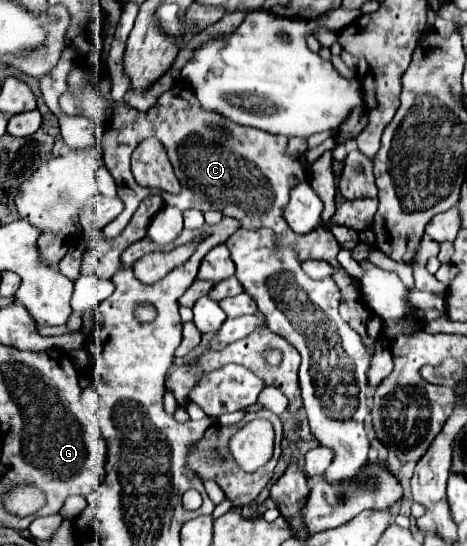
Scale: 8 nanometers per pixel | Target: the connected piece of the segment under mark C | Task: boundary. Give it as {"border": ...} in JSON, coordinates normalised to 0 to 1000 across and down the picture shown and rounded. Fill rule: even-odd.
{"border":[[[381,145],[381,152],[364,167],[347,170],[334,192],[321,196],[317,203],[296,203],[270,189],[244,185],[236,233],[218,247],[214,266],[223,273],[227,310],[248,332],[253,361],[266,368],[266,386],[236,412],[227,412],[223,430],[231,434],[253,430],[278,405],[291,379],[304,372],[308,346],[291,339],[278,317],[278,284],[296,269],[300,258],[308,258],[313,251],[334,251],[355,269],[373,317],[385,324],[385,335],[390,335],[390,353],[381,357],[351,353],[355,375],[368,375],[390,386],[407,379],[420,379],[428,386],[463,383],[475,394],[505,397],[522,419],[582,419],[591,452],[617,449],[621,456],[638,463],[642,478],[660,478],[660,474],[702,478],[719,493],[711,511],[732,529],[728,562],[737,566],[728,570],[728,577],[775,617],[779,636],[788,639],[788,650],[797,654],[801,632],[814,625],[809,617],[818,610],[822,588],[814,588],[805,573],[792,573],[788,559],[779,559],[771,518],[754,511],[719,478],[719,467],[728,460],[724,441],[715,438],[707,423],[694,423],[694,419],[630,434],[630,423],[612,412],[604,397],[604,383],[617,372],[621,346],[634,335],[655,332],[655,313],[647,310],[638,291],[608,284],[617,255],[604,247],[582,247],[582,244],[540,236],[540,233],[518,233],[505,225],[501,225],[501,251],[475,251],[475,247],[458,247],[458,240],[450,236],[458,222],[471,222],[475,233],[493,229],[493,222],[484,222],[467,207],[437,203],[433,192],[420,185],[420,174],[411,170],[411,163],[394,156],[394,145]],[[373,214],[385,214],[385,222]]]}

